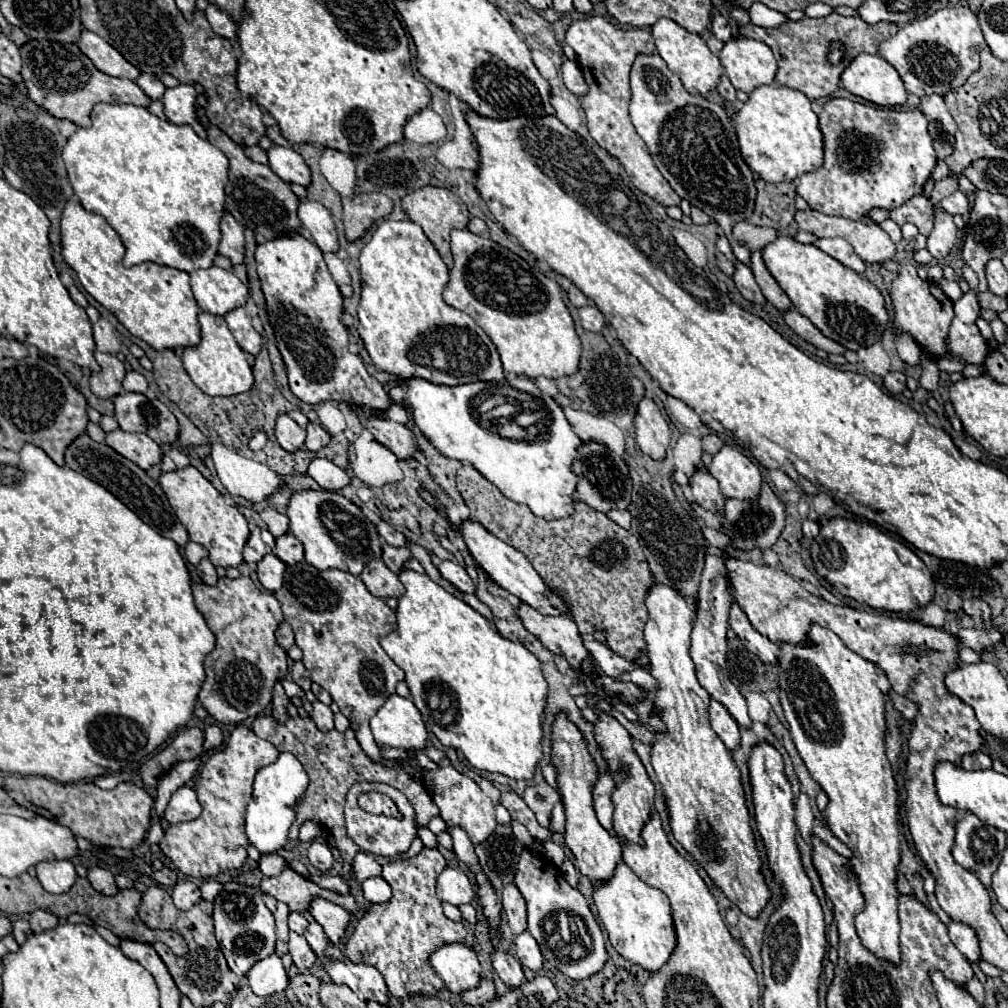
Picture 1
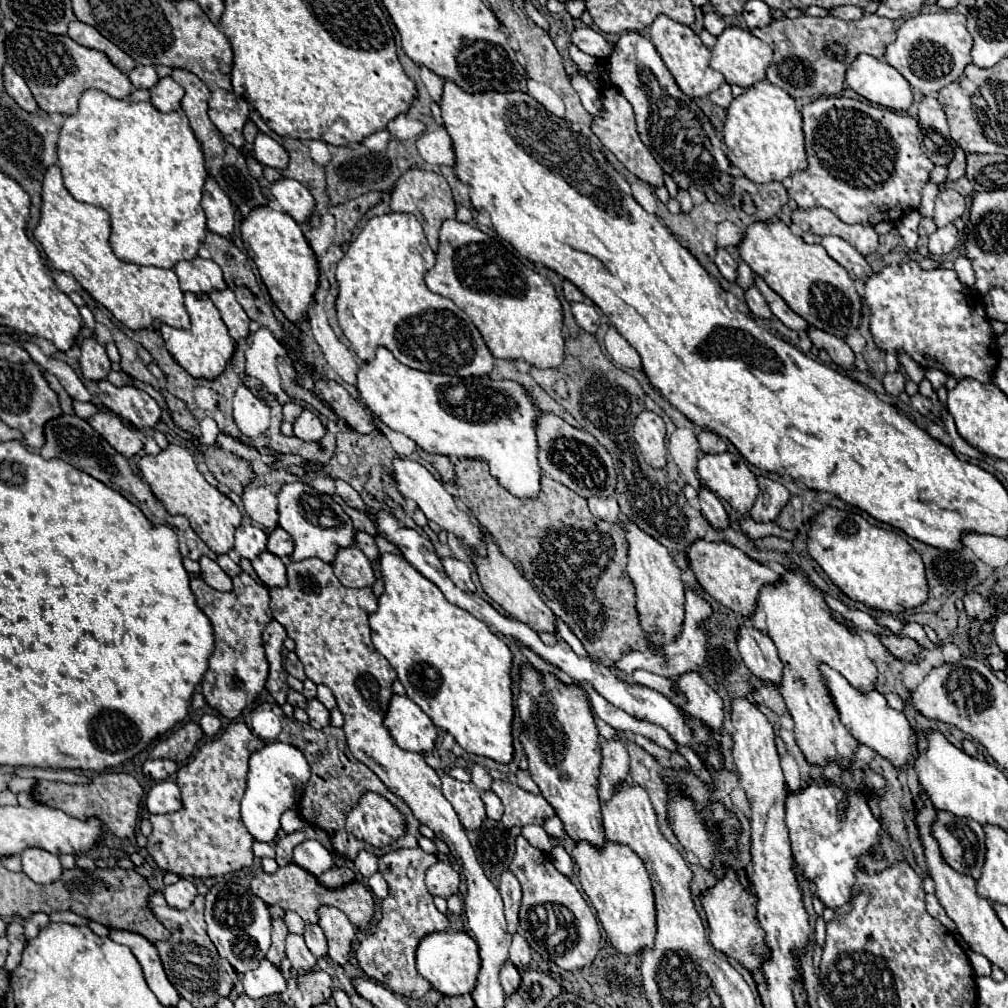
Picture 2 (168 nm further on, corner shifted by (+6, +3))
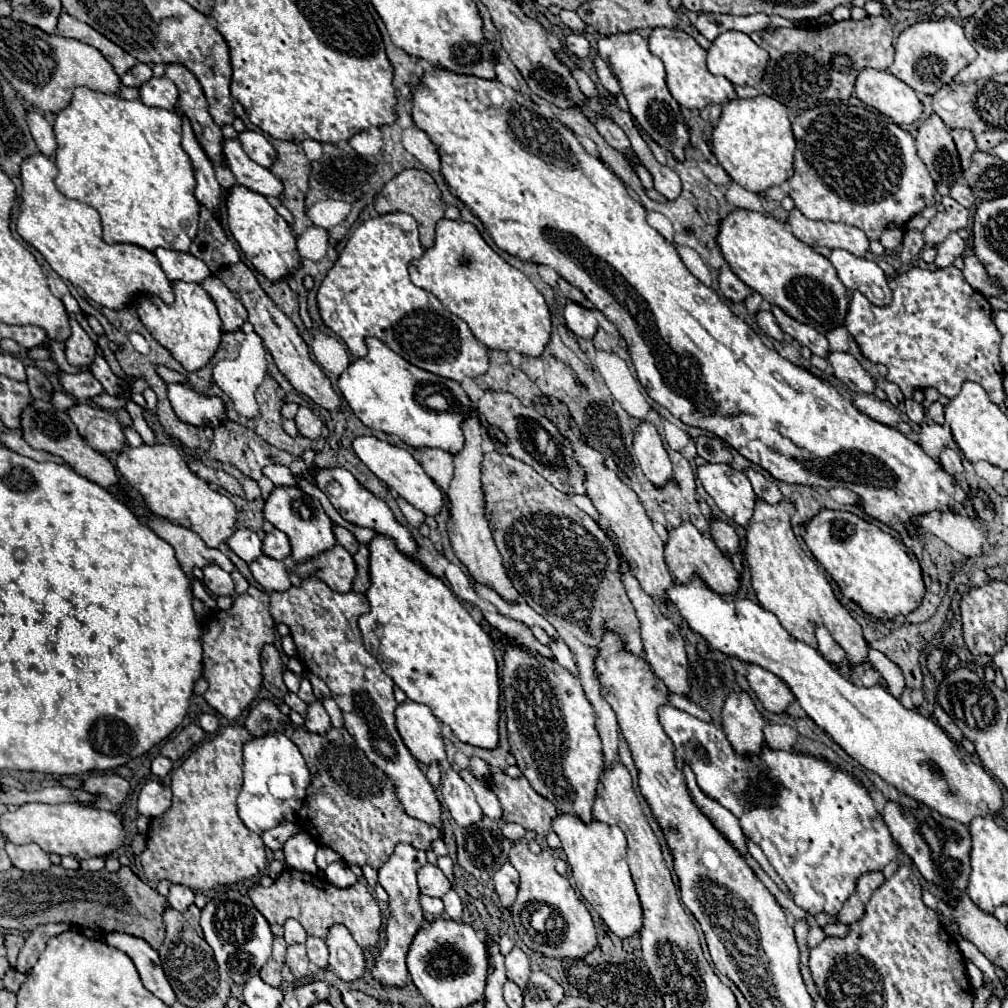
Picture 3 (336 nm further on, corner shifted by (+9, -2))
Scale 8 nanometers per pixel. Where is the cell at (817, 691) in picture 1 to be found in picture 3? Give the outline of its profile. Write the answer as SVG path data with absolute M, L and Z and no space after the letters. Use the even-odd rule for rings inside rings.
M756 500L754 518L748 524L748 544L746 544L746 560L752 574L752 588L758 596L760 606L772 612L784 630L792 634L792 638L800 642L808 642L808 646L816 646L816 626L826 626L836 644L846 652L848 666L860 666L868 660L868 644L862 636L860 624L848 614L848 610L836 600L832 586L826 576L820 572L820 566L804 554L800 548L792 528L790 516L794 514L794 504L766 504Z

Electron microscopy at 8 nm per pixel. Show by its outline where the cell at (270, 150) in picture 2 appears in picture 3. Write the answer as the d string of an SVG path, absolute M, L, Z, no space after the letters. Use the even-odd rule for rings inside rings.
M246 130L240 134L240 144L244 148L244 152L250 156L250 160L254 160L256 164L270 168L272 162L276 160L276 150L274 146L258 132Z

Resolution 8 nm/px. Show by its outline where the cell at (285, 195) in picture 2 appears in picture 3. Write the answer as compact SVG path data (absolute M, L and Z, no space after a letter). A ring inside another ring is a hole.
M226 140L224 142L224 156L228 160L230 170L234 172L238 184L246 186L252 192L258 192L266 198L280 198L284 194L284 184L276 178L270 170L262 168L260 164L252 162L246 152L242 150L240 142Z

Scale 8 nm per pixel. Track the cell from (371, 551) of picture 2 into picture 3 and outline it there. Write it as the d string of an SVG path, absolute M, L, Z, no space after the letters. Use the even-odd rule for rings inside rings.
M334 526L334 534L336 534L336 542L338 542L340 546L344 546L350 554L356 554L356 552L358 552L360 542L356 540L356 536L354 536L352 532L348 532L348 530L342 528L342 526Z

